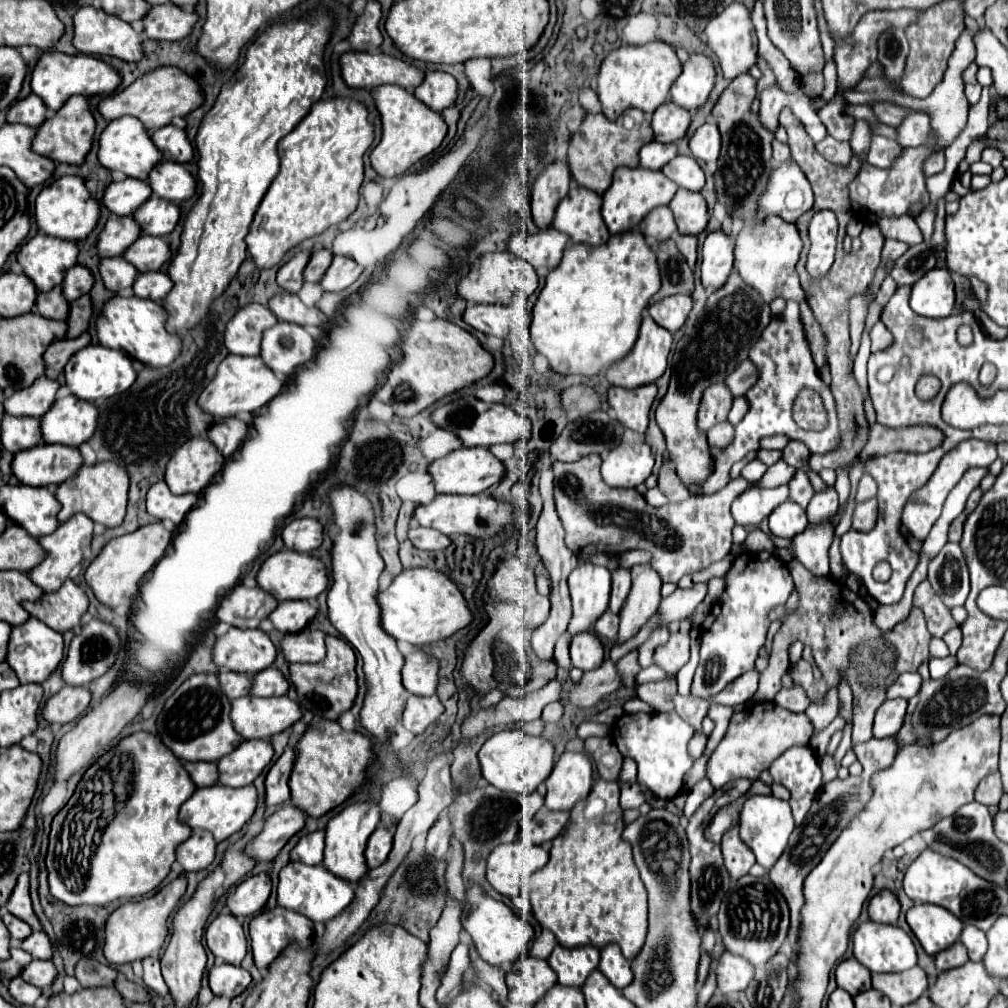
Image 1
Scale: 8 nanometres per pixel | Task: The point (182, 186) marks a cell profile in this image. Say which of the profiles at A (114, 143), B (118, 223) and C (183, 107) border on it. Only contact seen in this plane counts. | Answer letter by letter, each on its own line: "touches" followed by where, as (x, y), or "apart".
A: touches (152, 168)
B: apart
C: apart

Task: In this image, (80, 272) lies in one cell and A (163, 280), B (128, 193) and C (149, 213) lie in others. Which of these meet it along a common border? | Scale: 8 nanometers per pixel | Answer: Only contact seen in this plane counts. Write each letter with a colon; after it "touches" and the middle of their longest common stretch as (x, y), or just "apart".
A: apart
B: apart
C: apart

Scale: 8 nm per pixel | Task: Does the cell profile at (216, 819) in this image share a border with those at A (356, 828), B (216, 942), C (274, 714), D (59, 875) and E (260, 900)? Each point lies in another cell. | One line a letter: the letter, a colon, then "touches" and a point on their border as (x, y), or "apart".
A: apart
B: apart
C: apart
D: touches (178, 810)
E: apart

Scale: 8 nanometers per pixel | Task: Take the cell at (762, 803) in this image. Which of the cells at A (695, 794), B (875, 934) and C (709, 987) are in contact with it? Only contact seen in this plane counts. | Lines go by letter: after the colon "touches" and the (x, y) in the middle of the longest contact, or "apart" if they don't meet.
A: apart
B: apart
C: apart

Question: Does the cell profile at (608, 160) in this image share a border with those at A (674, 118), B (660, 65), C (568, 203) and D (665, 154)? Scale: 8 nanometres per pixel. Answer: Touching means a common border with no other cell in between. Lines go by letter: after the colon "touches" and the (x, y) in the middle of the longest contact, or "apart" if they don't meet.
A: touches (652, 128)
B: touches (624, 112)
C: touches (586, 187)
D: touches (640, 148)

